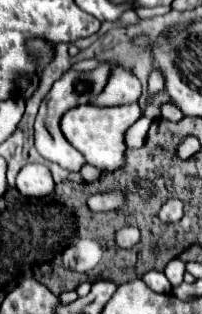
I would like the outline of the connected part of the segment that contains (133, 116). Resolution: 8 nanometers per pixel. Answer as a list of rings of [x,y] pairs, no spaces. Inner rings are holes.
[[[85,104],[69,110],[61,120],[61,130],[69,144],[77,148],[89,164],[97,166],[103,172],[115,172],[125,166],[125,134],[139,120],[139,104],[125,104],[113,108],[99,108],[93,104]]]

